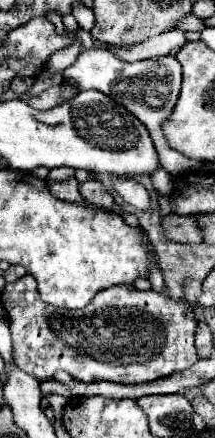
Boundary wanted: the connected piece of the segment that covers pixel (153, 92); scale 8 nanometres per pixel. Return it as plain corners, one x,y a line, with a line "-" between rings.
91,48
83,50
77,56
75,64
63,72
63,82
77,86
77,90
99,90
111,96
117,104
125,106
129,112
141,118
141,122
145,122
153,138
155,150
159,152
160,166
165,171
174,177
192,172
195,162
171,149
165,142
163,134
163,122
171,116
181,90
181,66
173,56
161,56
141,62
125,62
113,56
113,52
107,48

